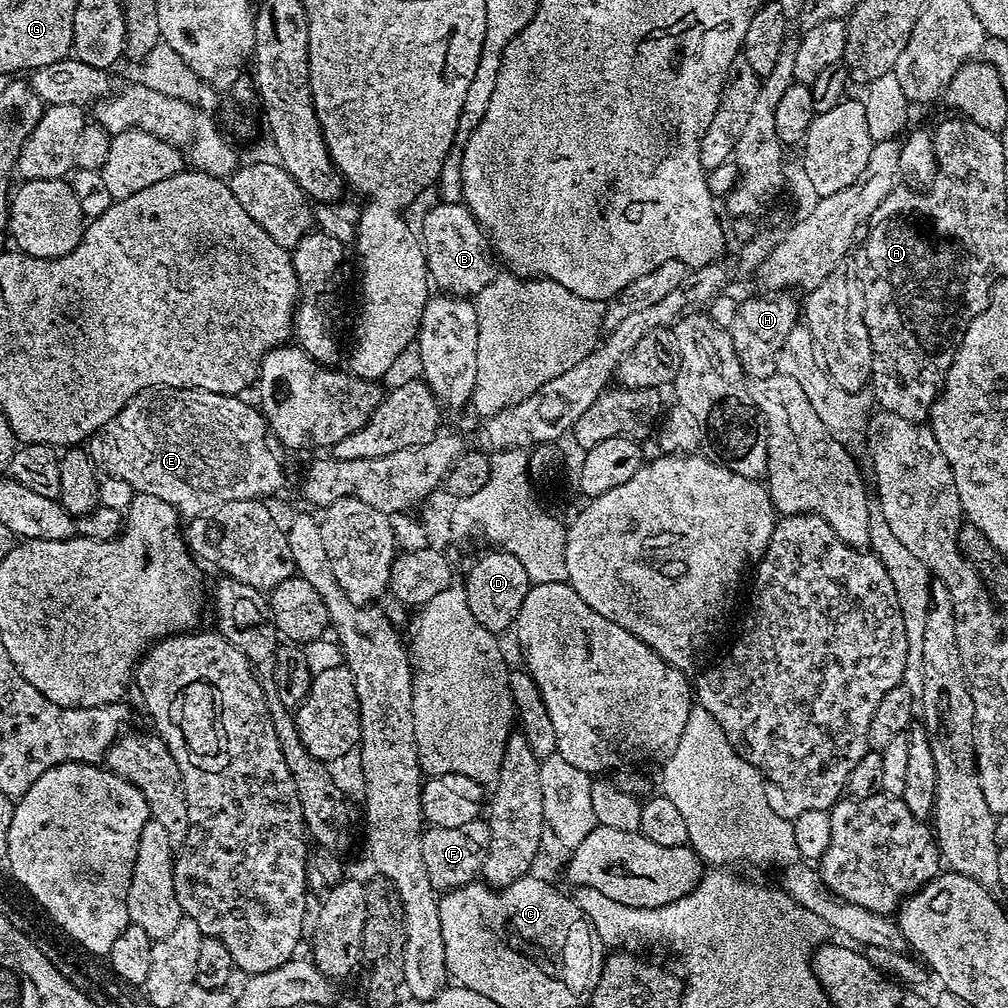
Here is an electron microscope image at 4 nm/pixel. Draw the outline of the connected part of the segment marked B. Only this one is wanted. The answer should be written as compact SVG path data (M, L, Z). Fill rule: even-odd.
M433 203L429 207L428 213L422 217L421 224L424 225L418 228L431 283L435 287L437 284L441 293L454 297L475 298L498 275L488 235L472 217L472 211L463 203L439 203Z

